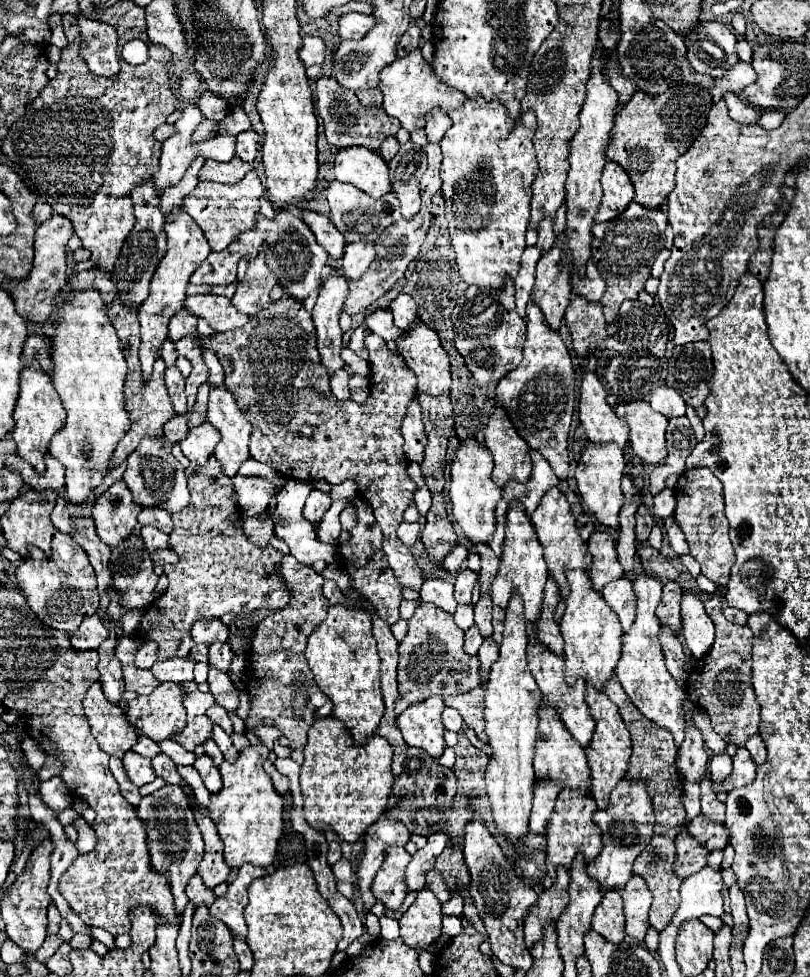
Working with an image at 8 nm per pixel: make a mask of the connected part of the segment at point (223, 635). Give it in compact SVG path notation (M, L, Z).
M204 620L196 622L192 626L192 638L198 644L214 644L214 642L226 642L228 640L228 628L222 620Z

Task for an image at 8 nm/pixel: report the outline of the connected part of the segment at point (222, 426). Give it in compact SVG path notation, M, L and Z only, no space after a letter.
M222 386L210 388L206 422L210 422L222 434L222 440L216 446L214 454L222 466L222 472L232 478L242 462L250 458L248 442L252 434L252 424L240 414L232 392Z

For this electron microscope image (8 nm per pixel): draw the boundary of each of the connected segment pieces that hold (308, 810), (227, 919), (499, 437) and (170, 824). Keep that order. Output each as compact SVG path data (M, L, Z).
M326 716L316 720L308 728L308 744L300 770L306 822L318 830L330 826L342 840L356 842L386 810L394 784L390 762L392 748L378 734L368 736L362 746L348 746L348 730L338 718Z
M242 866L238 870L238 878L234 884L230 884L228 894L224 898L216 898L216 902L210 906L210 914L224 922L226 928L240 938L246 938L246 922L244 922L244 908L248 904L248 886L254 878L266 876L268 872L264 868L256 866Z
M496 406L486 424L486 448L494 456L492 480L496 486L504 486L510 480L528 482L530 478L530 462L528 462L528 444L516 434L506 410Z
M164 786L158 792L144 796L138 806L138 818L146 824L146 838L148 838L148 852L150 852L150 864L152 870L158 874L164 874L168 878L172 896L174 896L174 908L178 920L182 920L182 912L188 904L188 898L184 894L184 888L188 880L196 874L198 864L204 856L204 842L200 828L194 820L188 796L180 786Z

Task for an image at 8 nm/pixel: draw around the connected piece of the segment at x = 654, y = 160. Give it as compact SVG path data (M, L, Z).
M680 84L660 96L648 96L638 90L630 102L618 110L610 142L606 146L606 158L618 162L628 172L636 190L634 200L638 204L656 208L668 198L674 190L676 160L700 136L710 108L712 96L708 88Z

